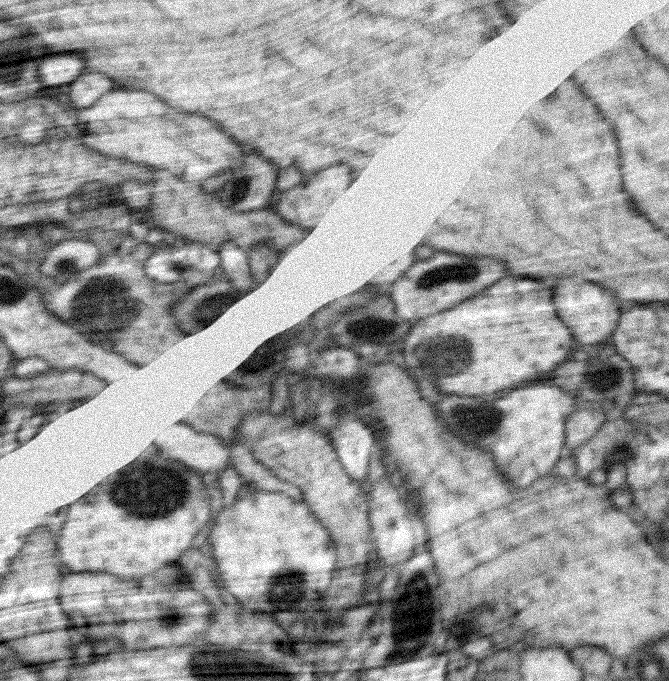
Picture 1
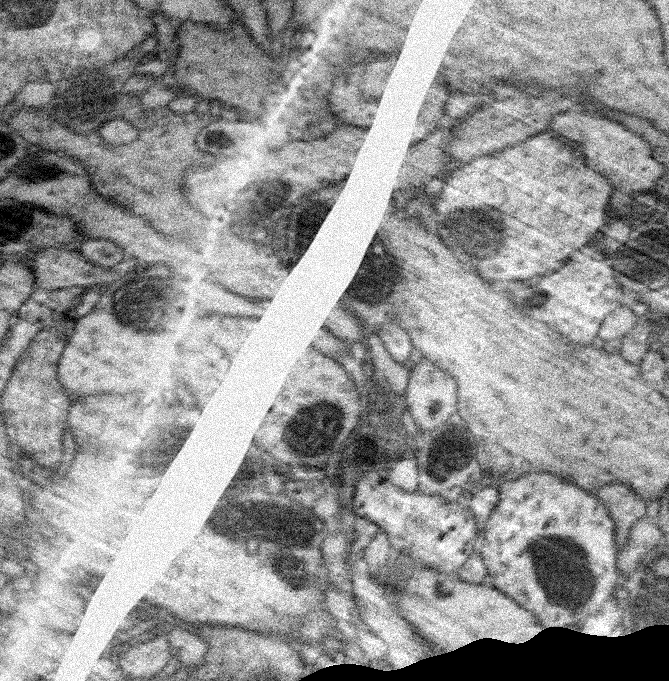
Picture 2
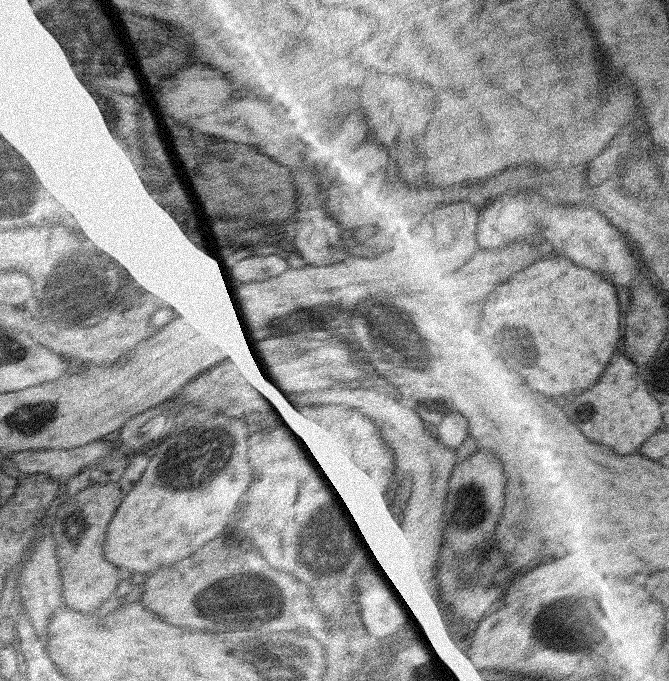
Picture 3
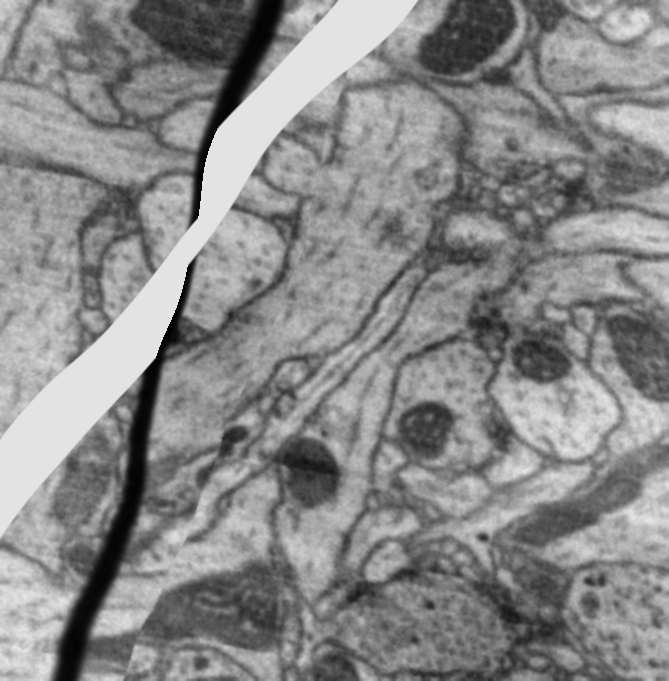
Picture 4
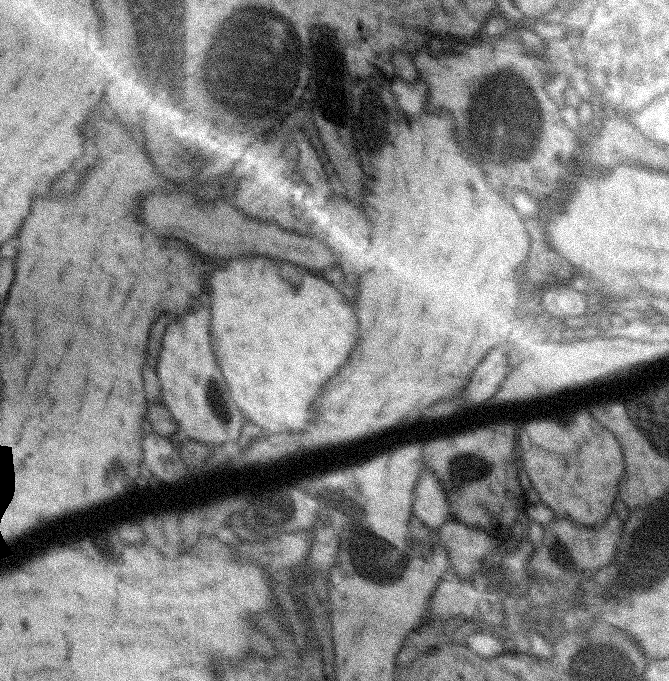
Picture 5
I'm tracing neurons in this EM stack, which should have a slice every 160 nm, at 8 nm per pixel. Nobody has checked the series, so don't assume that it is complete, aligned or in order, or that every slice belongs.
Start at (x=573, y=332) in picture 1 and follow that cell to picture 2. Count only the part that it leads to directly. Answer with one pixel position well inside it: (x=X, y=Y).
(x=621, y=158)

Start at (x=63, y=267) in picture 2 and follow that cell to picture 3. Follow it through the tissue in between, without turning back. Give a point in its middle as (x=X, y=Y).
(x=64, y=465)

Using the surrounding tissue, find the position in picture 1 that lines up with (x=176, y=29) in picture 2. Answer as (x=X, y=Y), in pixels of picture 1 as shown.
(x=127, y=164)

